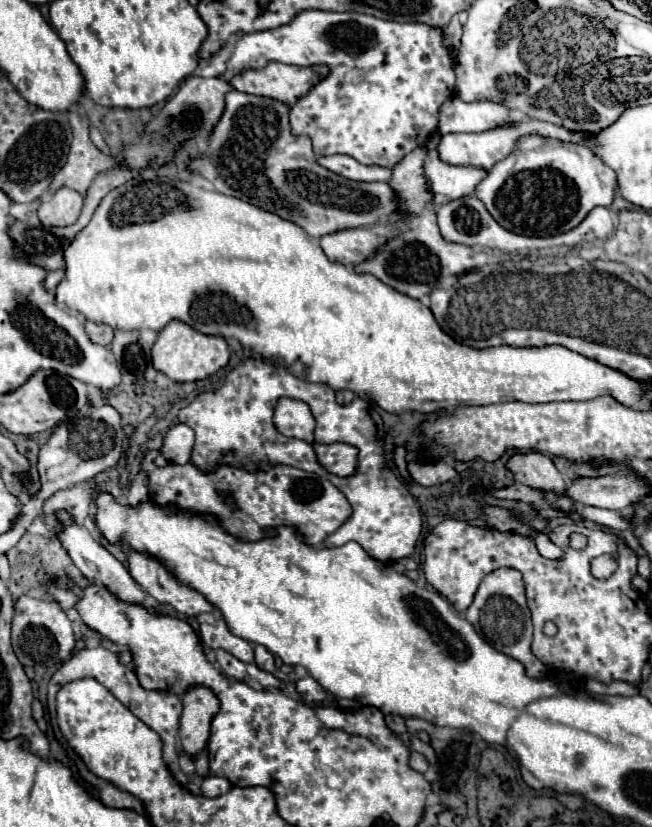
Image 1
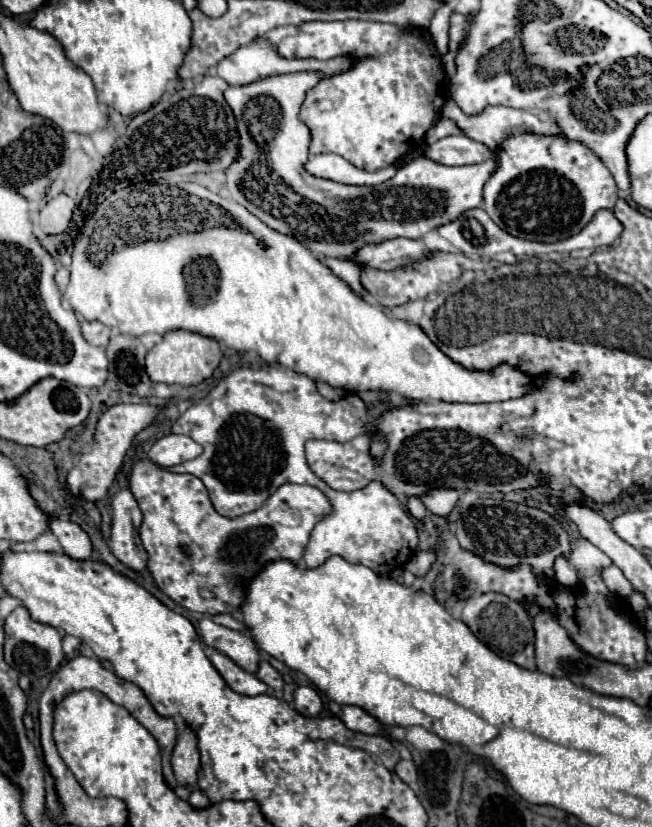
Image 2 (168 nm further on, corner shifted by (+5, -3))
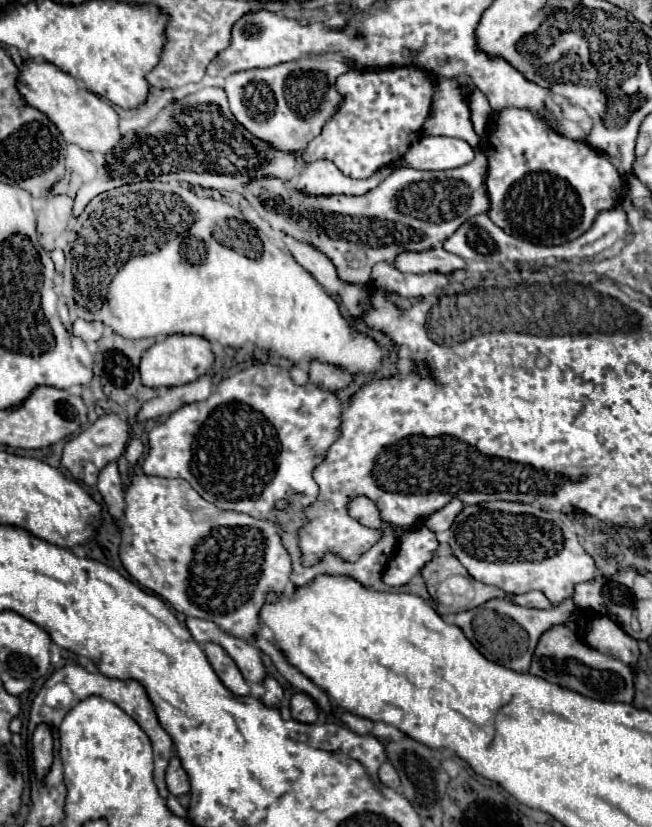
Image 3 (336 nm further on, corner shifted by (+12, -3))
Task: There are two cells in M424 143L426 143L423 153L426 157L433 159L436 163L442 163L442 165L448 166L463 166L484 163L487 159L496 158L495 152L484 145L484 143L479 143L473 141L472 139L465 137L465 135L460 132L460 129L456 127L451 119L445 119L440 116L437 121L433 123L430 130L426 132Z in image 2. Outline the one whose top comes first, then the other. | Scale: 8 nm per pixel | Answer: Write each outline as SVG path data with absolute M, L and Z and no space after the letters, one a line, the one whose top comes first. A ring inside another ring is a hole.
M440 116L437 118L437 121L433 123L432 127L430 127L430 130L426 132L424 143L431 144L439 139L442 139L443 137L449 135L460 135L461 133L460 129L456 127L451 119L445 119Z
M463 133L460 135L449 135L439 139L438 141L426 144L423 149L423 153L426 157L433 159L436 163L442 163L442 165L448 166L463 166L484 163L487 159L496 158L495 152L484 145L484 143L479 143L473 141L472 139L465 137Z

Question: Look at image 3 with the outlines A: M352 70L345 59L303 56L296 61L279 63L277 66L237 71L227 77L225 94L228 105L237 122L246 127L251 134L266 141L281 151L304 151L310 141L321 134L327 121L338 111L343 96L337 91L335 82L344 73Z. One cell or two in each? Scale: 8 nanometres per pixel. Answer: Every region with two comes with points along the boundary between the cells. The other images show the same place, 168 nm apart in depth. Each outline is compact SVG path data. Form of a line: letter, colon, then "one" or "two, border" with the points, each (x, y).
A: one

